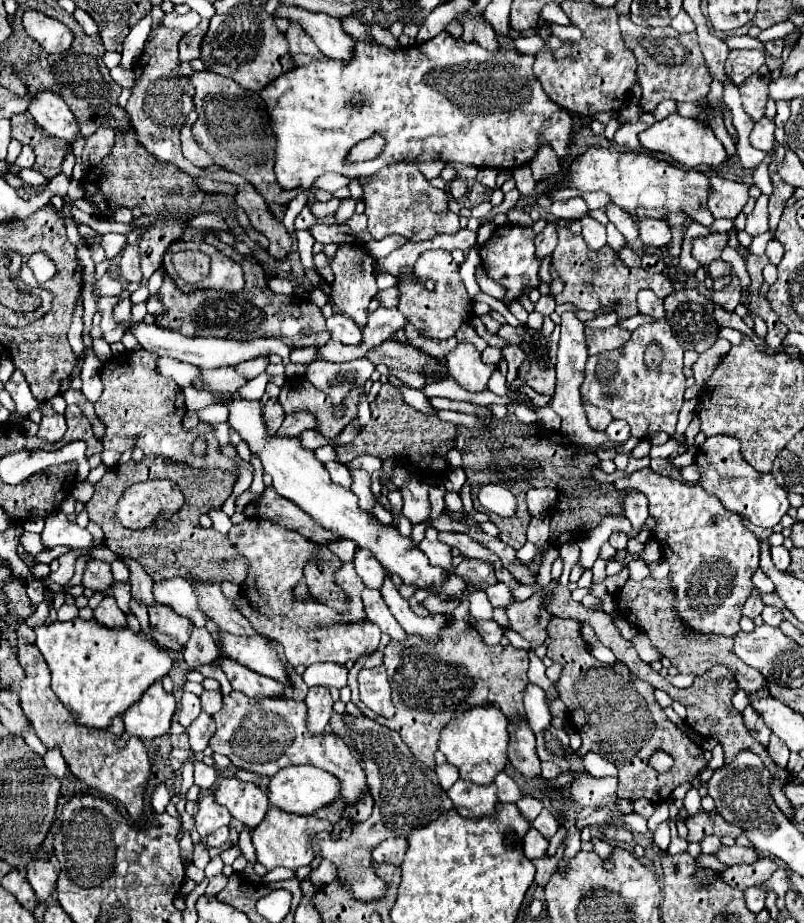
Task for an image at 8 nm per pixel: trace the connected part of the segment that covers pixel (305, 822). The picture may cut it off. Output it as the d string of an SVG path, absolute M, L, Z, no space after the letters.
M271 807L263 819L263 823L259 823L251 837L253 837L253 845L255 845L255 853L257 853L257 861L261 865L267 867L267 871L273 871L275 867L287 867L287 869L299 869L303 865L309 865L313 855L311 849L311 837L319 832L332 832L333 825L329 821L321 821L315 815L303 817L303 815L295 815L295 813L285 813L277 807Z

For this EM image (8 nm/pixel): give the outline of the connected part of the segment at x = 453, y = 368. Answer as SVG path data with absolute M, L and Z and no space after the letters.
M459 343L446 357L449 377L453 377L463 389L479 393L487 389L495 365L483 365L479 351L471 343Z

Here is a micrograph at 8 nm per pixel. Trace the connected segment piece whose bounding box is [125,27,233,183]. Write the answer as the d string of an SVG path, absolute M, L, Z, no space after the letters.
M161 27L155 37L147 43L143 55L135 59L133 73L135 73L135 89L125 105L125 113L131 119L133 129L137 131L139 143L157 159L167 161L181 171L189 173L191 177L207 177L215 181L229 181L233 179L233 173L211 165L209 169L199 169L193 163L189 163L179 147L179 129L183 125L183 119L195 109L191 95L195 89L191 89L191 83L187 77L179 75L179 59L177 59L177 43L183 37L179 31L167 31Z

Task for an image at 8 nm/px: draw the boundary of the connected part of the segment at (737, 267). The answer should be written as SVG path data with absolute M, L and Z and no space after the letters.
M729 245L724 248L720 258L731 265L733 273L737 275L741 281L740 285L743 290L741 295L741 303L748 307L747 287L749 286L751 280L745 263L743 262L738 252Z

